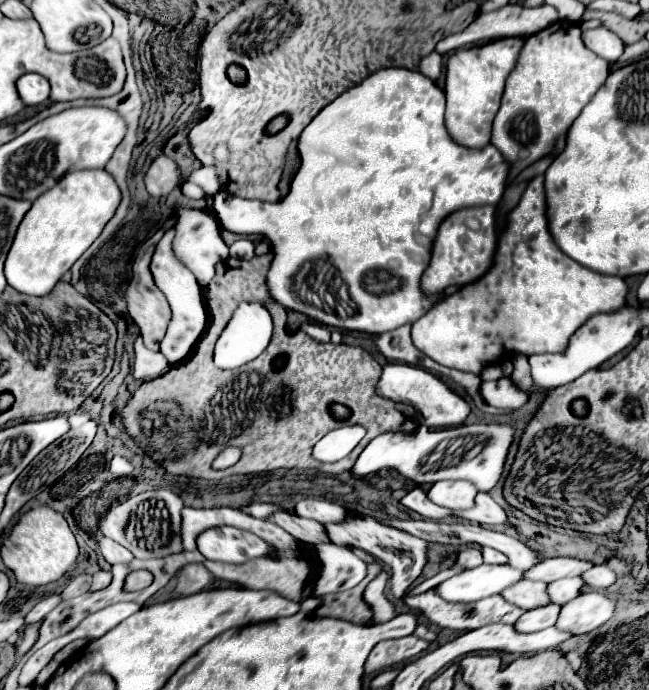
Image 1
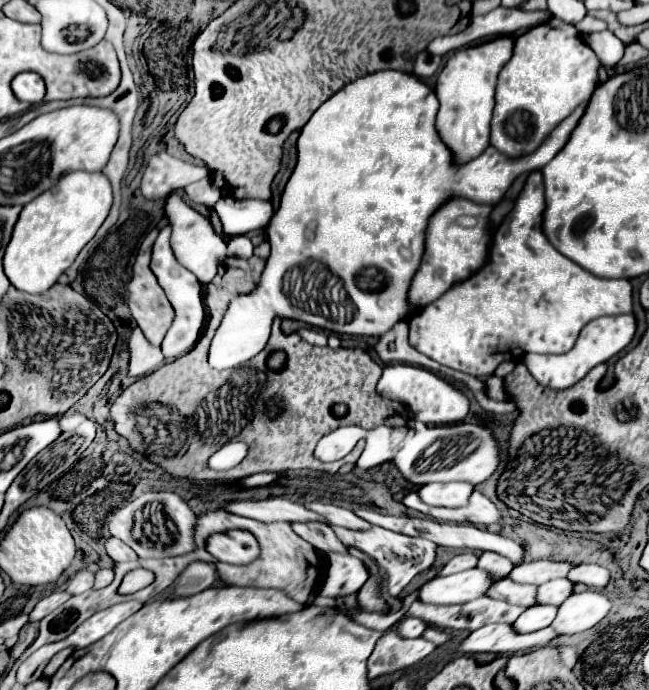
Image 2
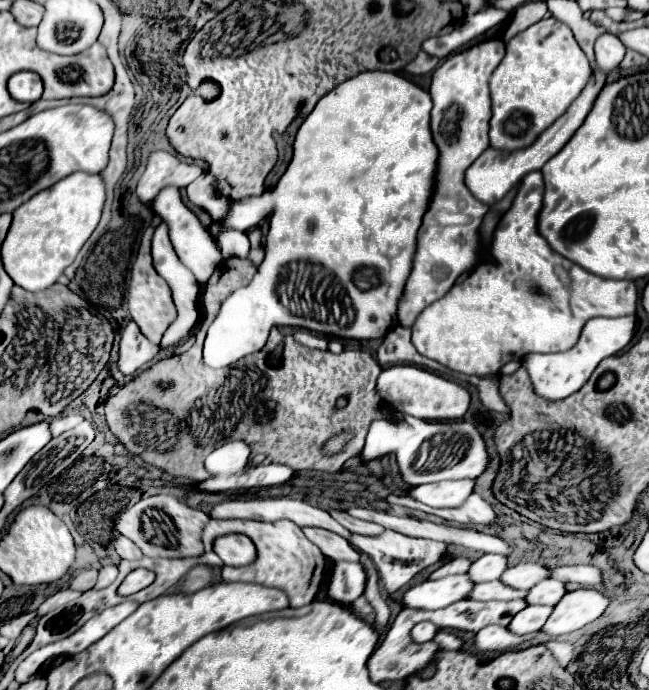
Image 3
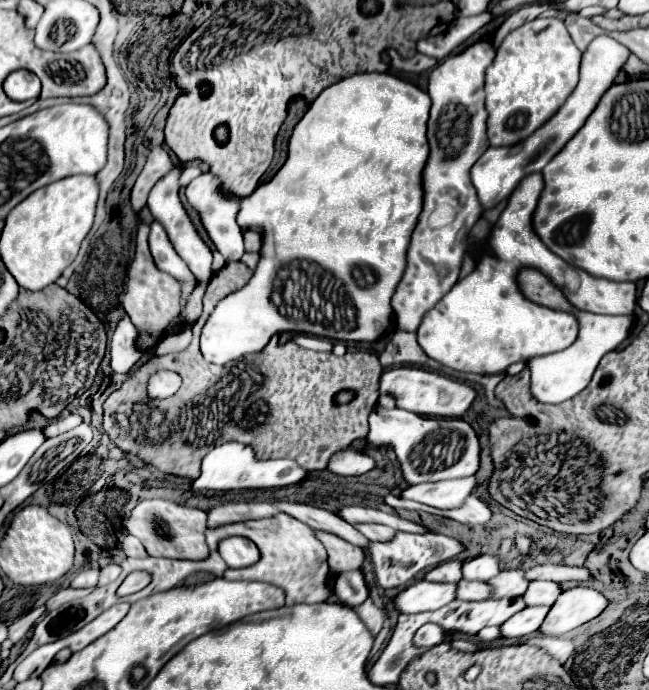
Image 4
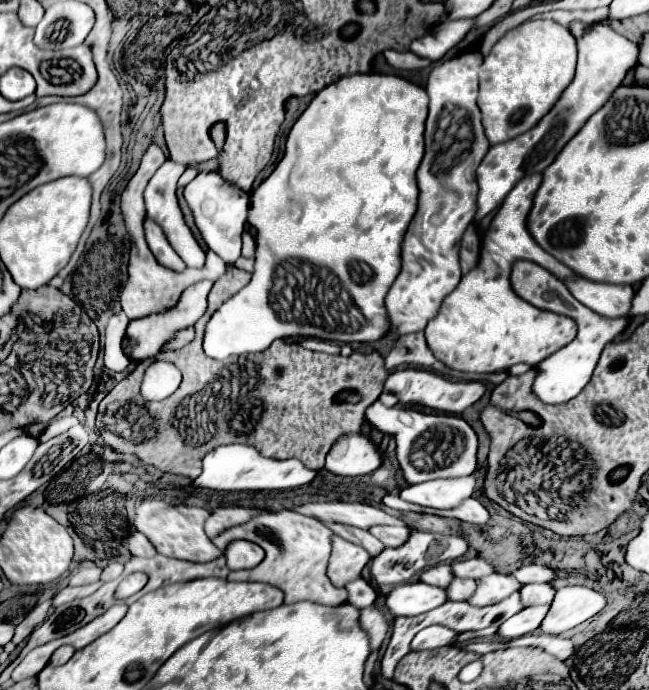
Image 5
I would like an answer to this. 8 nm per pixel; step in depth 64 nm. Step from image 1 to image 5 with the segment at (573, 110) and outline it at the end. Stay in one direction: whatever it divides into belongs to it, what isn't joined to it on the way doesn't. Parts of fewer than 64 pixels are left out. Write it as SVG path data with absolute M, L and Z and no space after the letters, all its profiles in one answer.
M530 20L506 32L480 68L478 106L490 144L508 142L532 130L558 102L576 74L576 40L554 20Z

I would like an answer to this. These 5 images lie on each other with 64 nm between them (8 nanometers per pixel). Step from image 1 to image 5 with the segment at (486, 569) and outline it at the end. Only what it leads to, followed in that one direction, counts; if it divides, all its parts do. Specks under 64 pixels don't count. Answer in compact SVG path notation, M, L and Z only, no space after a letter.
M424 582L400 584L388 594L386 606L394 616L418 616L448 600L446 588L436 588Z

